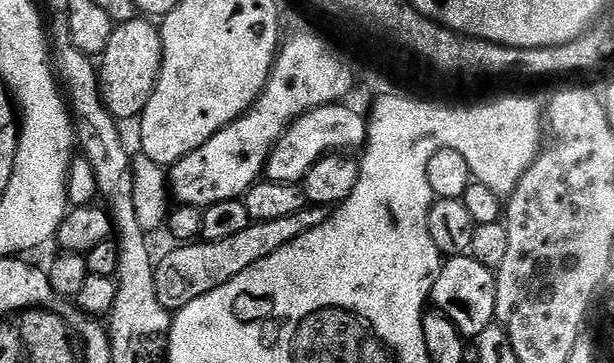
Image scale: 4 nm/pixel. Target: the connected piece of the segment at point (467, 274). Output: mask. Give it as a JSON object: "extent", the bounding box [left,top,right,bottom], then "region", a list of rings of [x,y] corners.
{"extent":[430,255,497,338],"region":[[[473,255],[453,256],[444,263],[431,291],[430,303],[459,328],[464,338],[477,338],[495,323],[497,306],[496,273]]]}

